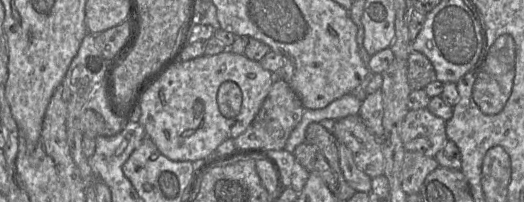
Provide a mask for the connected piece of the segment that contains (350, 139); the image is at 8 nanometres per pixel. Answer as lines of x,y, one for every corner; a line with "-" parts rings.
359,114
336,120
332,133
338,143
350,149
357,167
366,175
374,178
384,174
385,158
380,140
367,128

